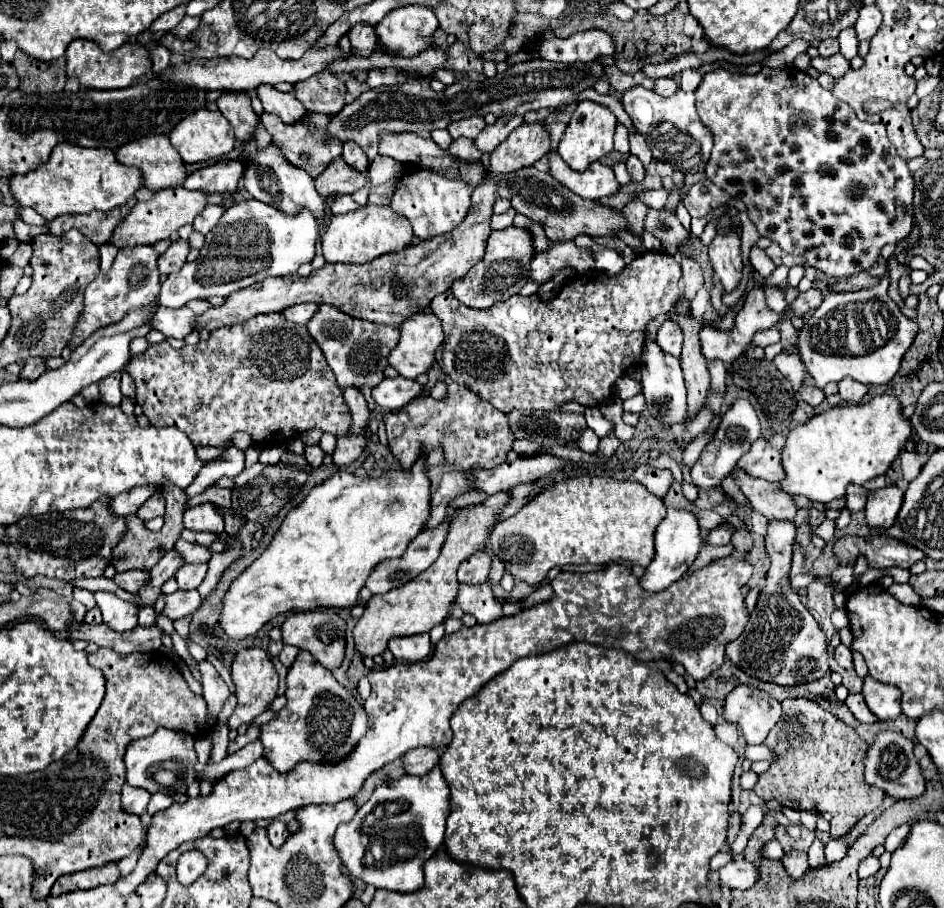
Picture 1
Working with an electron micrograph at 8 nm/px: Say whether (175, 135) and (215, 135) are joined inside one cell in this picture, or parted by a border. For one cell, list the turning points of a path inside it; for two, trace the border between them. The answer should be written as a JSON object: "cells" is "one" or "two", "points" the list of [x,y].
{"cells":"one","points":[[194,127],[207,130],[216,130]]}

